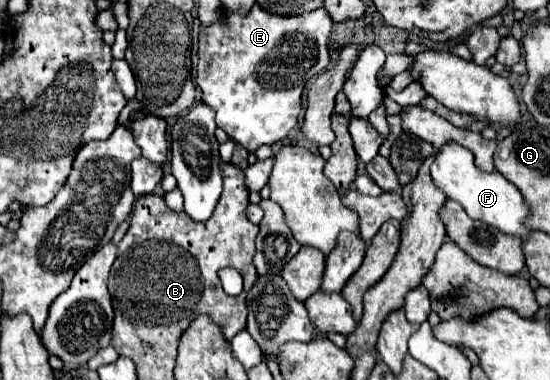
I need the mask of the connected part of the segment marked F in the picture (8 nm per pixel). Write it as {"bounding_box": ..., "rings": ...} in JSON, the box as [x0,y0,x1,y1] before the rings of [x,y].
{"bounding_box":[431,143,531,239],"rings":[[[445,143],[443,149],[435,151],[435,161],[431,165],[431,179],[447,195],[447,199],[461,203],[471,219],[481,219],[487,225],[491,225],[503,233],[517,235],[521,239],[527,239],[527,235],[531,233],[525,227],[529,207],[525,207],[525,201],[523,201],[521,193],[517,191],[517,187],[513,183],[509,183],[497,171],[487,173],[487,171],[477,169],[473,163],[471,151],[467,151],[465,147],[457,145],[457,143]]]}

